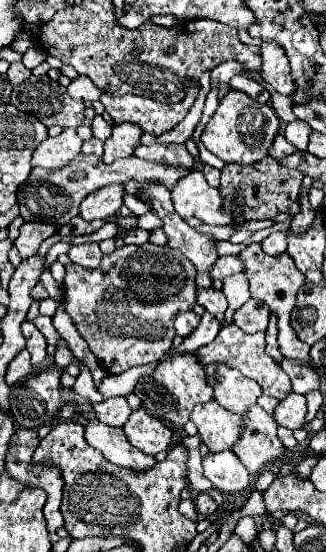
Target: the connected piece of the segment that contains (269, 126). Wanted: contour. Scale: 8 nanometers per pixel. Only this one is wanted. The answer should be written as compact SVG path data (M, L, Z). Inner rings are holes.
M228 90L220 100L218 110L204 126L200 140L212 154L216 154L224 162L252 164L268 156L268 148L272 146L272 140L278 134L278 126L280 126L280 120L276 118L276 114L268 104L256 102L244 92Z

